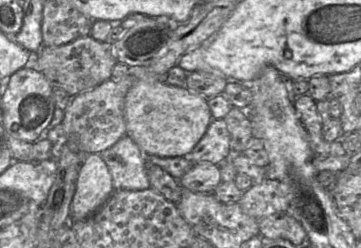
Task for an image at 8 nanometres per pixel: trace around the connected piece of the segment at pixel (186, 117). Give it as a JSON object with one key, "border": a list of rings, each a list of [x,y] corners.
{"border":[[[140,76],[124,103],[128,135],[146,156],[189,157],[213,120],[207,99],[187,87],[167,84],[163,78]]]}

